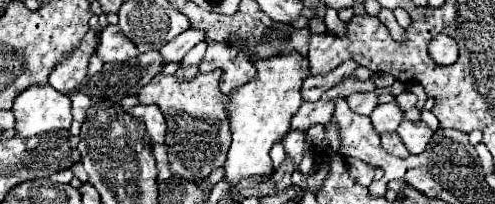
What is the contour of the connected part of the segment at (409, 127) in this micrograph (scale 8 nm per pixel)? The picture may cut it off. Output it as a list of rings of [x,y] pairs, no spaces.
[[[404,119],[400,123],[400,127],[396,129],[396,133],[400,135],[402,143],[406,145],[406,149],[412,153],[412,155],[418,155],[426,149],[430,137],[432,137],[432,131],[426,127],[426,123],[422,121],[410,121],[410,119]]]

